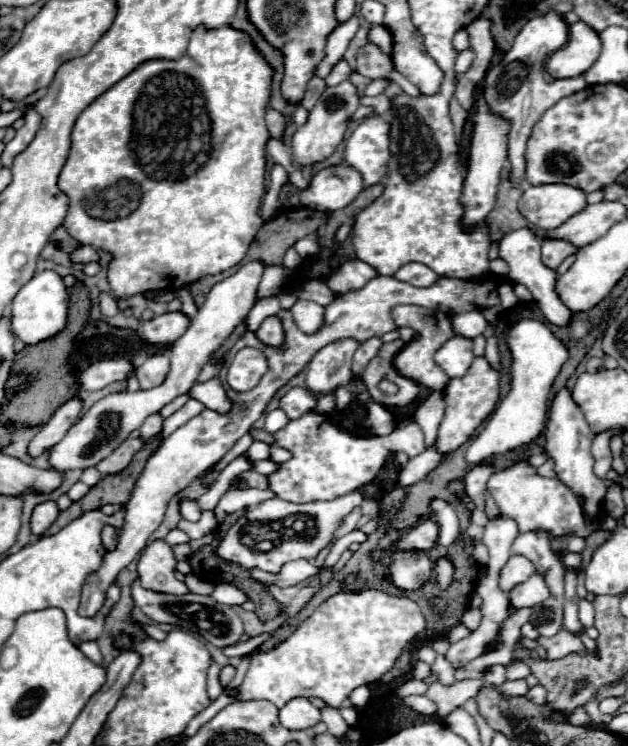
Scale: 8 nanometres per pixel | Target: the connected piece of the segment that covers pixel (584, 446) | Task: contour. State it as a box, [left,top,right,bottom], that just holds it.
[545,387,607,519]

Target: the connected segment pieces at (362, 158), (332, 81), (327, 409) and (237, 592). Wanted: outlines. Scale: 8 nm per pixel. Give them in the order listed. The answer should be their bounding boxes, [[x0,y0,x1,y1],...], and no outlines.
[[345,115,389,185],[325,61,351,87],[315,393,335,415],[211,583,249,606]]

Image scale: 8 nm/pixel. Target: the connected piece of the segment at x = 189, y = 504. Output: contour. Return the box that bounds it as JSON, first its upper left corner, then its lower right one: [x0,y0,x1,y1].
[181,499,201,521]

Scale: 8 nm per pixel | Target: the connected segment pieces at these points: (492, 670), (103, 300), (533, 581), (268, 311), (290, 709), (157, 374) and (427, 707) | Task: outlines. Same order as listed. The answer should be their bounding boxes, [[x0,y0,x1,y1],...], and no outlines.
[[483,665,505,687],[98,293,118,317],[509,573,549,609],[247,297,281,331],[279,697,321,729],[135,353,169,389],[405,695,437,715]]

